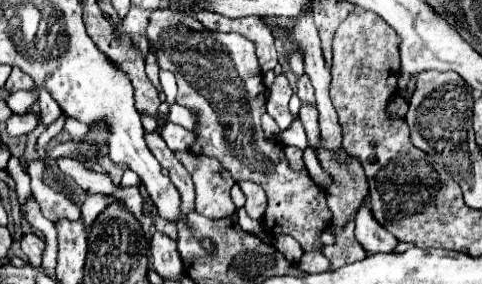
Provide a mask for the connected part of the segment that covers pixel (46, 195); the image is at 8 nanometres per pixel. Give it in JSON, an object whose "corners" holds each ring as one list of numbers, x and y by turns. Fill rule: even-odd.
{"corners":[[40,159,30,163,28,175,32,179,32,193,36,195,36,201,40,203,40,209,44,211,44,217,48,217,50,221,58,221,62,217,70,219,70,221,76,221,80,217,80,207,78,205,74,205,68,197,52,191,44,183,46,167,44,167,44,163]]}

